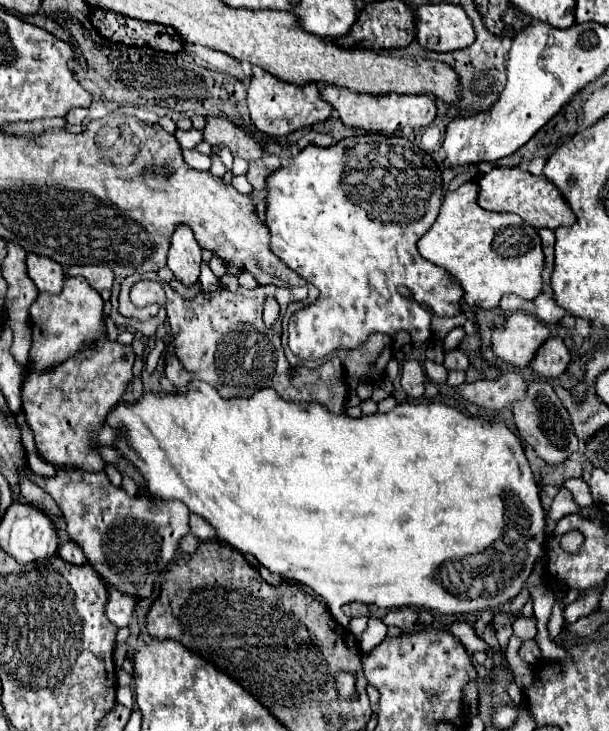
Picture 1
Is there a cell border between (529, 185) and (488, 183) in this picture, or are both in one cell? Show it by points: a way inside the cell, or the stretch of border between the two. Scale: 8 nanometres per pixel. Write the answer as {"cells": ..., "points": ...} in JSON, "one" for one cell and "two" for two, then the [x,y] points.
{"cells":"one","points":[[528,179],[519,176],[493,190]]}

